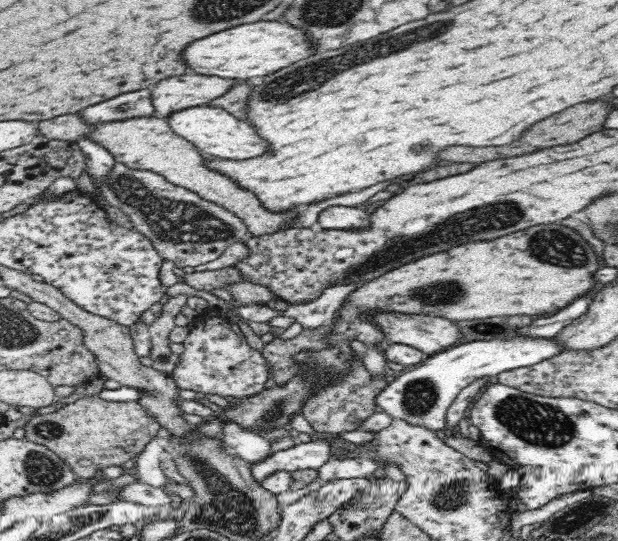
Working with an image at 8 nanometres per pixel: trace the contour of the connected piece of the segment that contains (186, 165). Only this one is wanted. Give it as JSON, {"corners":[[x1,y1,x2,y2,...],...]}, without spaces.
{"corners":[[152,115,124,121,115,121,98,124,90,133,89,137,101,143,114,157,128,167,136,169,150,169,163,175,174,185,180,185,197,193,200,197,212,201,223,209,238,216,248,226,249,235,263,236,266,233,276,233,284,223,294,220,300,209,294,209,286,213,269,213,262,208,260,200,248,192,238,188,236,182,228,176,214,172,204,166,204,160,199,149,194,144,176,135,168,125,164,117]]}

